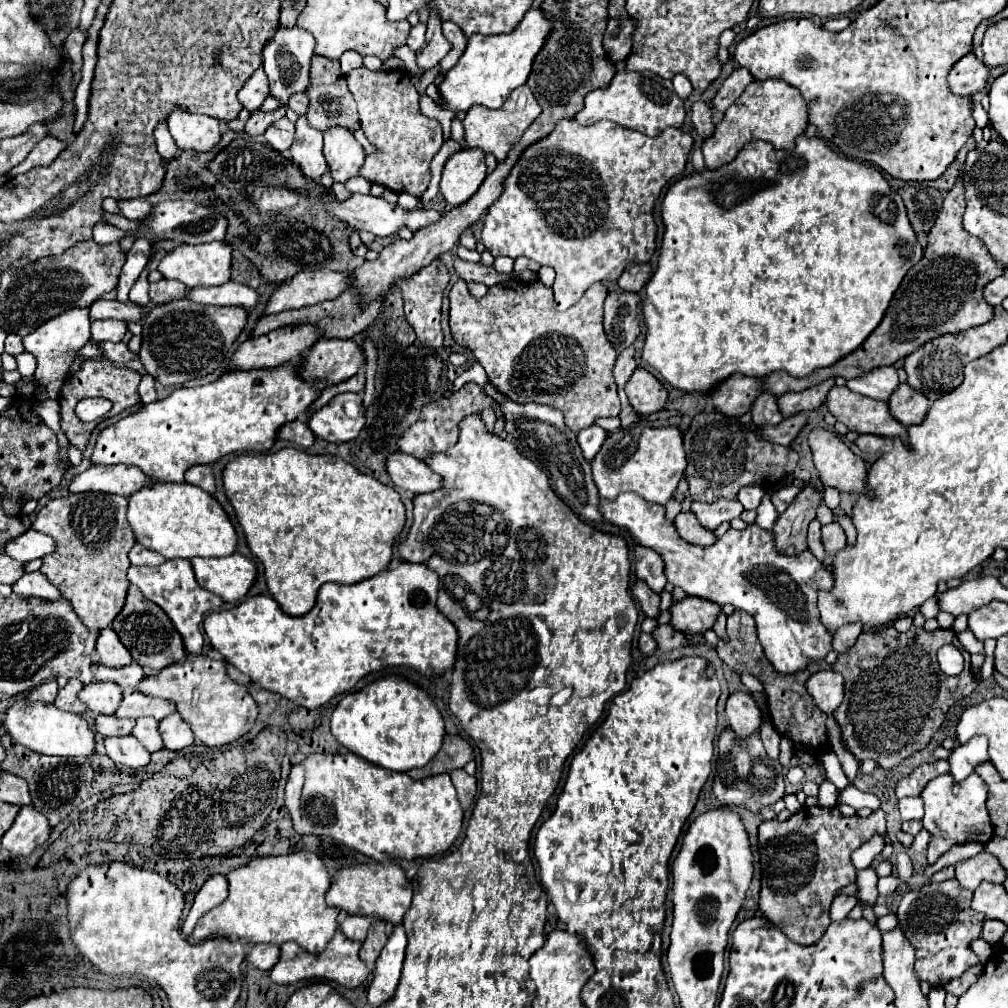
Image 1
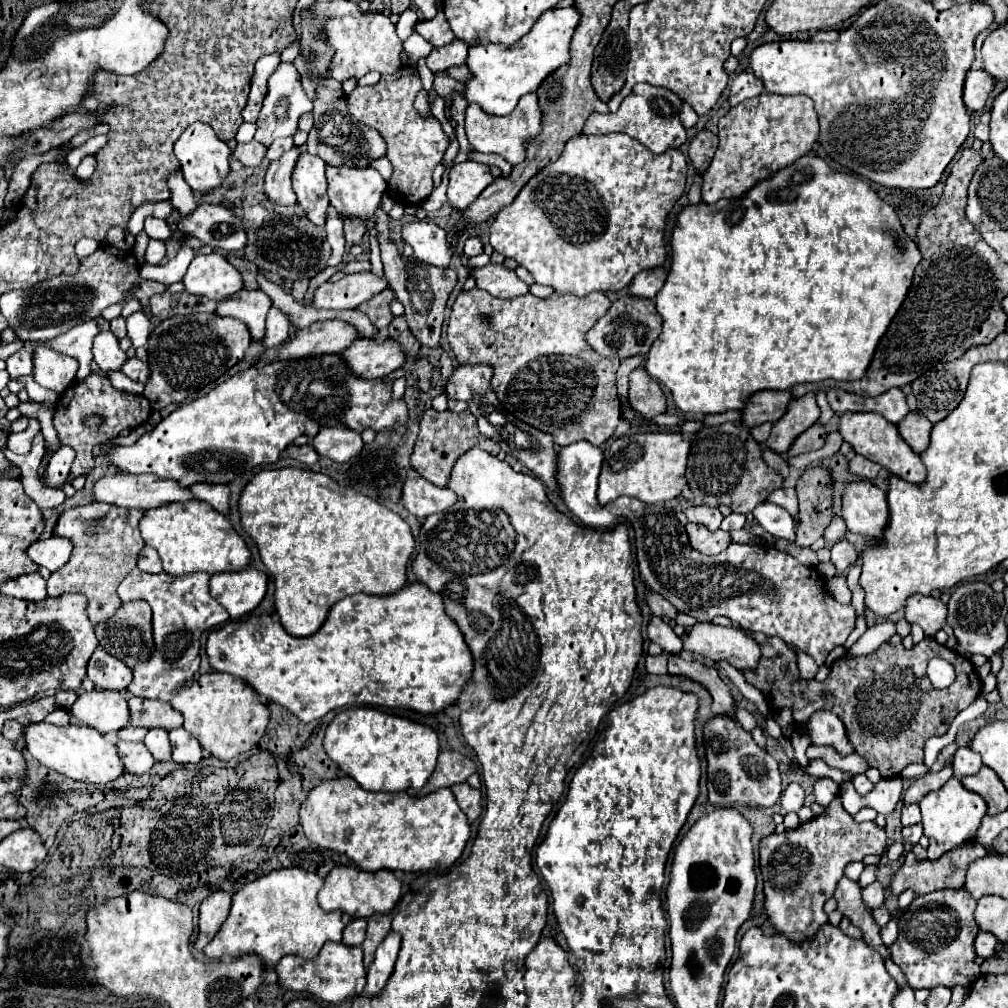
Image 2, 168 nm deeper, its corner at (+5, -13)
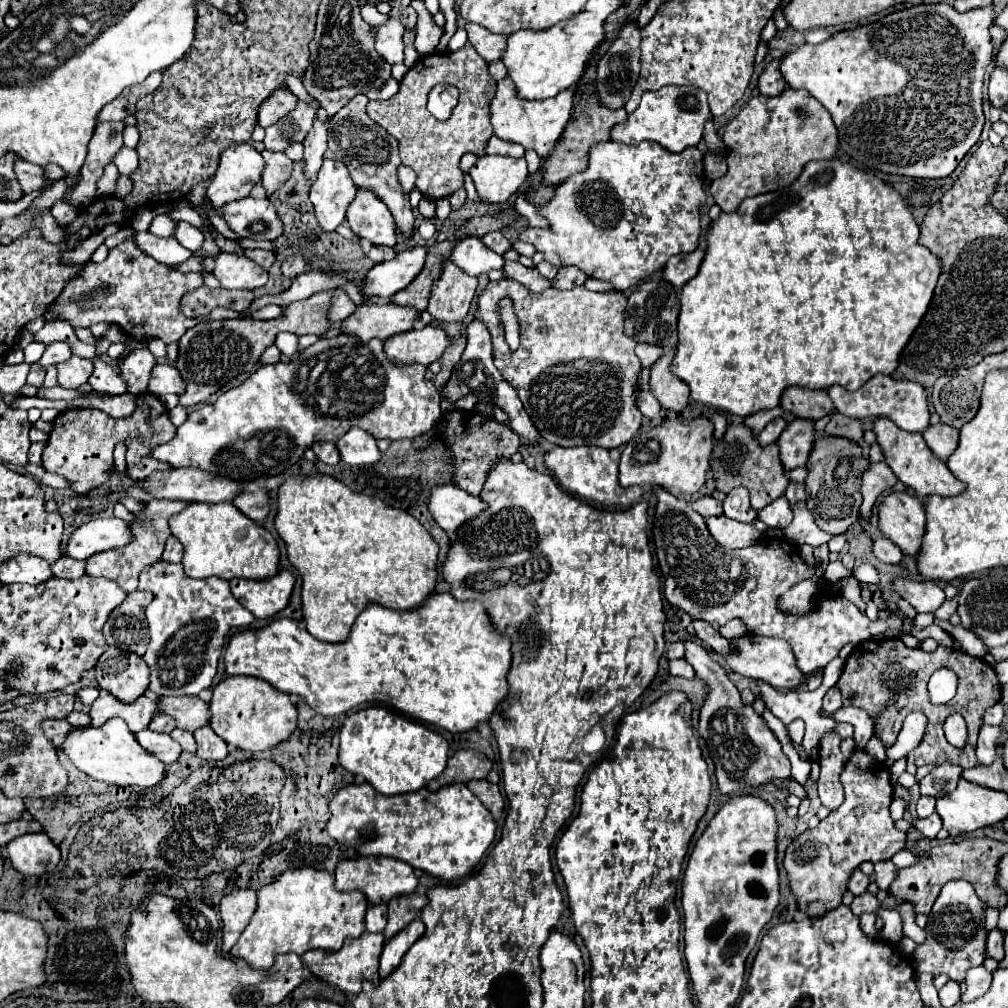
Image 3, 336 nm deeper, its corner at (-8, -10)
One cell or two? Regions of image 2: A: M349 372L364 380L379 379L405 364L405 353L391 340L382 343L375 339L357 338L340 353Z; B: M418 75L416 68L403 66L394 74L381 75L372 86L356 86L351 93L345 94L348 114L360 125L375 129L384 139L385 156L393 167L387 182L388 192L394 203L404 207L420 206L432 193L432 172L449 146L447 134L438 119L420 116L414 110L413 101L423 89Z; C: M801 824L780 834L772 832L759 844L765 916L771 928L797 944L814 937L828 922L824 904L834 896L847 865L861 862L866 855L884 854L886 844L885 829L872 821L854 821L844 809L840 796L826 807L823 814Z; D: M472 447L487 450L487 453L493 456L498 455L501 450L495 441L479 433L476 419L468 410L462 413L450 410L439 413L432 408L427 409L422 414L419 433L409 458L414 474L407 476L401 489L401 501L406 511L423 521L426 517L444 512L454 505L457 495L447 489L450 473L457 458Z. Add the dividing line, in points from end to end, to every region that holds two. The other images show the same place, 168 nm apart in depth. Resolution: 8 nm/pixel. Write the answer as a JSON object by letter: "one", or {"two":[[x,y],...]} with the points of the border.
{"A":"one","B":"one","C":"one","D":{"two":[[413,474],[422,476],[438,486],[446,487]]}}

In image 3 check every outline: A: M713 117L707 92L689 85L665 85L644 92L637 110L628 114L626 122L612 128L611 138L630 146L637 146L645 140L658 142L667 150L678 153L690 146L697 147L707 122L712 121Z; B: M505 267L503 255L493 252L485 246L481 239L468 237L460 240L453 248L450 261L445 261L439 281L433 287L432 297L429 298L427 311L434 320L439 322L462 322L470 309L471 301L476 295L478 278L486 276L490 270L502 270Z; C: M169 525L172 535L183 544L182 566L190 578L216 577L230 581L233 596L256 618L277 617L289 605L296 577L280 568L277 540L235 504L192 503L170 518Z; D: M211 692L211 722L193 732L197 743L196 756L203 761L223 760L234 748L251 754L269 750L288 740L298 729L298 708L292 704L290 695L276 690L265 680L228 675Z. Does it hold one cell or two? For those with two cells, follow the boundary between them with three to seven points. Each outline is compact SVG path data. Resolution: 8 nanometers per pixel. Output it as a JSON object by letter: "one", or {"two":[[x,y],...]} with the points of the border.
{"A":"one","B":{"two":[[450,261],[467,273],[478,277]]},"C":{"two":[[280,568],[275,575],[266,579],[234,577],[229,580]]},"D":{"two":[[208,726],[220,737],[231,748]]}}

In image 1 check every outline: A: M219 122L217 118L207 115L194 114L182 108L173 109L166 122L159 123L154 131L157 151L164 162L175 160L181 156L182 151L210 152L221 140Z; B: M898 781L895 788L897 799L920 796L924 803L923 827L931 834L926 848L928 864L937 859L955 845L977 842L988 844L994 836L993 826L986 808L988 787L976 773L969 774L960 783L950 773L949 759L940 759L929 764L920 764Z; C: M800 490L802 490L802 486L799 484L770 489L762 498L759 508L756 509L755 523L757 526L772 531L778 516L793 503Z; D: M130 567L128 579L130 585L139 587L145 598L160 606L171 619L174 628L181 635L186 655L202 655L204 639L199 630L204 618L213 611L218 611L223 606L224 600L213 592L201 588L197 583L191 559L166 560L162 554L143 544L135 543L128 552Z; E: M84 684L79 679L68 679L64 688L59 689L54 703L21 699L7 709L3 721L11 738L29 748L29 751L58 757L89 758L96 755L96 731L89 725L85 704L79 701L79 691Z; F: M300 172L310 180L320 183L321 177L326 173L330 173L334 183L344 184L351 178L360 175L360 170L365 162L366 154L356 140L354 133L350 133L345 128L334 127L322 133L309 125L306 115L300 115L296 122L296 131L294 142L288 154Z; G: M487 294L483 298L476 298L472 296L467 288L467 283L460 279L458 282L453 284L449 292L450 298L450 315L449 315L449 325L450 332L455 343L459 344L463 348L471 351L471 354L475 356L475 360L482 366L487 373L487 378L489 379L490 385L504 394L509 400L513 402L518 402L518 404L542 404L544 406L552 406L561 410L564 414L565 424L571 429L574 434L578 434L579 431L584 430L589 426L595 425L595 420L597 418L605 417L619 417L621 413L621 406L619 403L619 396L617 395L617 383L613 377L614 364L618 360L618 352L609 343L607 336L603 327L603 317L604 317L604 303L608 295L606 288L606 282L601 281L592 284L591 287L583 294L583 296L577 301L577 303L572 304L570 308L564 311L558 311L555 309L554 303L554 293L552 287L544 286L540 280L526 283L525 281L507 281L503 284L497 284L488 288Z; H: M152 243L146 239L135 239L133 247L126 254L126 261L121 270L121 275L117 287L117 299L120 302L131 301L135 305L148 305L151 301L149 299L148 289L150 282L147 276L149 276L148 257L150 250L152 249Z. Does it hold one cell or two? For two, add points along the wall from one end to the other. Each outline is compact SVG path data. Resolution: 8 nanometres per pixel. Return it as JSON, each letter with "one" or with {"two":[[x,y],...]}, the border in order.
{"A":{"two":[[165,122],[172,140],[181,151]]},"B":{"two":[[949,773],[942,773],[933,777],[924,786],[920,795]]},"C":{"two":[[774,489],[770,493],[770,502],[780,514]]},"D":{"two":[[165,561],[158,565],[130,565]]},"E":{"two":[[53,704],[60,709],[72,713],[86,714]]},"F":{"two":[[324,133],[321,150],[329,171]]},"G":"one","H":{"two":[[146,266],[132,283],[127,295],[128,300]]}}

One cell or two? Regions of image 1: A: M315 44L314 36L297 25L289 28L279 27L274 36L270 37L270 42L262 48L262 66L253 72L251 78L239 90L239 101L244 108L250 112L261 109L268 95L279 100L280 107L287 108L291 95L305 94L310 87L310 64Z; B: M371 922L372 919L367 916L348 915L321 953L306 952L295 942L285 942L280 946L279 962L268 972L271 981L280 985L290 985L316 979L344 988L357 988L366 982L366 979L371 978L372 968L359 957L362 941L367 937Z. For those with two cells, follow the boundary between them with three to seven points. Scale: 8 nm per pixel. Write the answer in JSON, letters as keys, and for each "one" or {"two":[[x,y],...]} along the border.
{"A":{"two":[[262,66],[267,80],[269,94]]},"B":{"two":[[339,927],[347,937],[361,942]]}}

